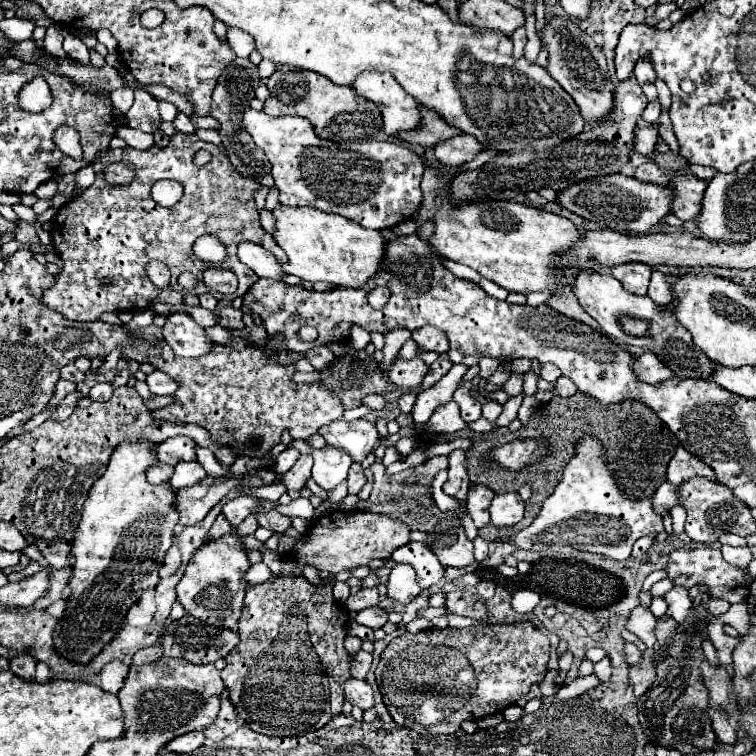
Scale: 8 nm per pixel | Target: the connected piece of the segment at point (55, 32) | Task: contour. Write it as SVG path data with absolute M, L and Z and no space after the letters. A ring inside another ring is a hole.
M51 24L49 28L47 28L47 34L45 34L45 50L49 50L49 54L53 54L53 56L57 56L57 58L69 58L67 56L67 52L63 50L63 30L61 30L61 26L57 26L57 24Z

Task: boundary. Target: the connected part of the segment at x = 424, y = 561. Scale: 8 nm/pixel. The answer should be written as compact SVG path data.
M407 542L405 546L393 550L391 558L395 562L407 562L417 570L417 578L421 588L429 588L433 584L437 584L443 578L443 566L439 562L439 558L435 556L435 552L423 544L423 542Z

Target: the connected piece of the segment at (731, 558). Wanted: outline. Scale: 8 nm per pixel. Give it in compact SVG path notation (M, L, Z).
M721 546L721 552L723 552L723 558L735 566L735 568L745 568L749 562L751 562L751 552L749 548L733 548L733 546Z

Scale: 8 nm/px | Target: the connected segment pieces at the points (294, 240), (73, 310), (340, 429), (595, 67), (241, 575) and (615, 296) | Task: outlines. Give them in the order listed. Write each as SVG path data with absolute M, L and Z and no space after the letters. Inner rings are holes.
M279 206L273 214L277 220L275 242L289 256L289 262L283 264L287 274L295 274L309 282L323 280L345 288L363 288L367 280L379 272L387 248L387 240L381 232L323 210Z
M175 132L175 136L171 136L169 144L165 148L161 146L151 146L149 150L135 150L135 148L110 149L109 154L101 160L95 162L95 172L97 178L95 182L77 198L69 200L65 206L61 206L57 210L57 216L53 220L51 226L51 242L53 248L57 252L57 256L63 260L63 268L61 272L55 276L53 286L49 286L43 296L41 302L59 312L61 316L69 318L69 320L77 320L77 322L93 322L99 320L103 312L139 312L145 310L147 306L153 304L153 300L157 298L157 294L161 292L147 276L145 266L151 260L159 260L163 264L169 266L171 270L171 282L169 286L173 290L181 290L181 286L177 284L177 276L185 270L193 272L197 278L197 286L193 288L193 294L203 294L207 292L207 286L203 284L203 272L207 268L211 268L211 264L199 260L197 256L193 256L193 242L201 236L201 234L215 234L219 236L219 240L225 242L227 246L227 260L223 264L219 264L219 268L231 270L237 278L239 278L239 288L235 294L231 296L223 296L223 294L215 294L221 300L231 302L233 298L239 298L245 294L245 290L249 290L249 286L253 284L253 270L249 270L243 262L239 262L237 258L237 246L239 242L255 242L259 244L259 236L263 236L263 226L259 222L259 214L257 214L257 206L255 206L255 194L261 188L261 184L253 178L243 178L241 174L237 174L237 170L231 166L229 158L215 146L209 142L199 140L195 134L181 134ZM199 150L207 150L211 154L211 160L205 166L197 166L195 154ZM109 160L129 160L135 166L135 176L129 184L123 186L115 186L109 184L105 178L105 168L109 166ZM157 180L177 180L183 186L183 198L173 206L173 208L163 208L159 206L153 198L151 198L151 188Z
M337 420L329 426L323 426L319 434L327 440L327 444L345 450L355 462L363 462L379 438L375 424L367 420Z
M553 16L545 26L537 32L541 46L549 52L545 70L563 86L565 92L573 96L577 102L581 116L587 124L599 124L605 122L613 114L613 92L617 88L617 78L613 80L607 64L607 56L603 54L603 48L593 42L593 38L579 28L579 24L571 18Z
M233 528L221 538L209 540L199 546L191 556L181 582L177 584L177 600L183 604L187 614L201 618L211 626L237 628L237 620L241 616L243 596L247 590L245 574L251 568L251 560L247 556L247 548L243 548L243 536Z
M579 272L579 276L573 282L573 294L577 296L583 310L593 316L603 332L617 344L631 344L639 346L643 350L653 352L667 368L673 370L677 378L693 378L693 380L711 380L715 372L715 362L707 358L707 354L697 348L691 340L691 334L677 322L675 318L675 306L657 306L649 296L635 296L623 290L619 280L611 272L603 274L587 274ZM635 320L635 332L625 330L625 324Z

